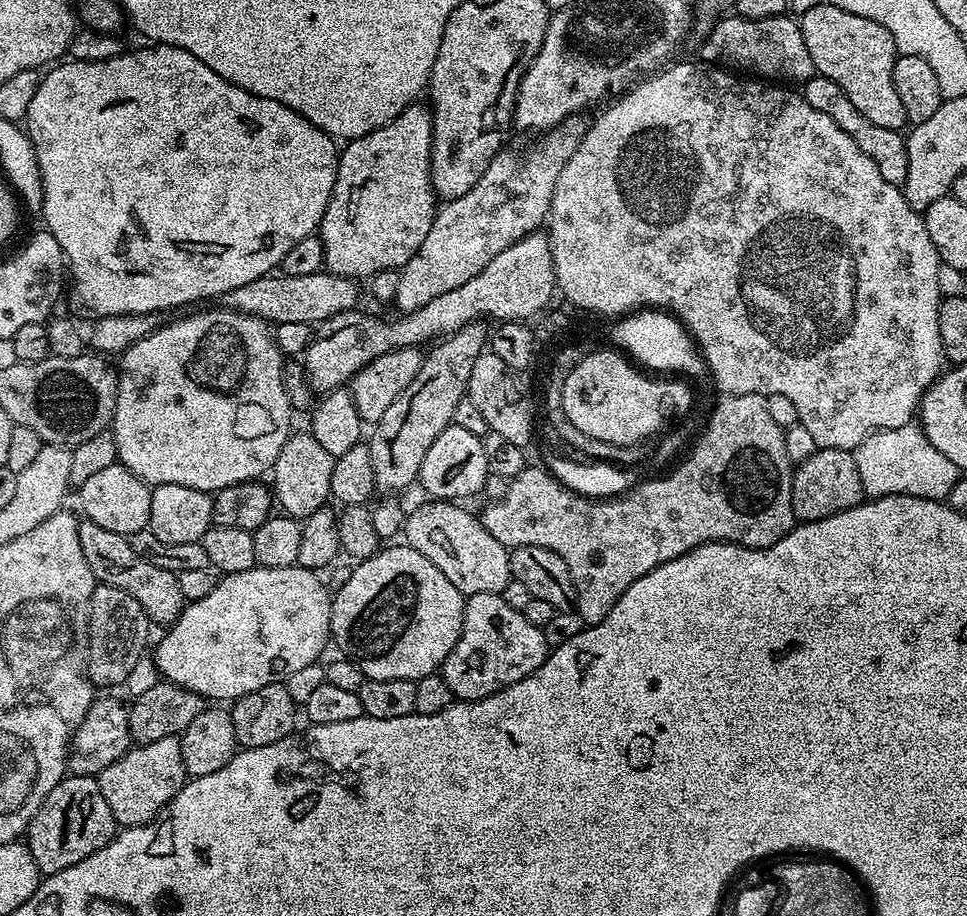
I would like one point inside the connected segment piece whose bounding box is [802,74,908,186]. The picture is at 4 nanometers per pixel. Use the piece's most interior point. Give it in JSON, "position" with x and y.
{"position":[888,150]}

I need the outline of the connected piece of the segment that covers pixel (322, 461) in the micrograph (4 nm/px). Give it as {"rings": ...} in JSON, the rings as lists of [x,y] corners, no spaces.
{"rings":[[[311,434],[289,435],[270,473],[270,488],[275,503],[284,507],[281,508],[283,515],[303,518],[329,503],[332,495],[330,474],[334,474],[335,461],[336,457],[331,456]]]}

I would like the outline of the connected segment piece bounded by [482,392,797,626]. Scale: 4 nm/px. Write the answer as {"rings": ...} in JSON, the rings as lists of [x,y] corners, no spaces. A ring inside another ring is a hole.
{"rings":[[[751,392],[737,396],[725,395],[720,399],[724,400],[717,402],[716,409],[713,410],[712,417],[709,418],[708,425],[705,426],[704,433],[700,436],[700,441],[693,446],[692,453],[669,476],[664,476],[661,480],[648,480],[645,484],[637,483],[631,490],[615,498],[592,499],[561,484],[547,467],[533,468],[533,466],[527,466],[510,480],[505,496],[500,499],[493,499],[488,504],[490,505],[489,508],[482,512],[486,530],[490,530],[490,534],[494,534],[494,538],[498,538],[498,542],[502,542],[504,547],[509,550],[518,546],[546,546],[546,550],[554,550],[554,554],[558,554],[558,558],[562,558],[562,562],[566,562],[566,566],[570,570],[570,578],[574,582],[574,590],[576,591],[575,615],[580,615],[584,619],[583,623],[588,626],[602,622],[602,618],[606,618],[610,614],[610,610],[616,605],[618,598],[622,598],[622,594],[626,594],[626,590],[635,580],[650,574],[650,570],[654,570],[674,558],[685,556],[687,552],[692,552],[694,549],[702,547],[703,544],[741,544],[743,548],[763,550],[778,543],[792,531],[797,523],[796,515],[792,509],[792,473],[794,466],[786,458],[784,429],[780,427],[778,422],[774,422],[774,418],[770,418],[770,414],[766,411],[766,402],[763,396]]]}

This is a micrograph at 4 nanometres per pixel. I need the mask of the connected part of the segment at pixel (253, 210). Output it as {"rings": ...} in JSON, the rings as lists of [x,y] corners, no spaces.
{"rings":[[[169,44],[144,47],[148,48],[140,48],[137,52],[124,50],[108,60],[72,60],[68,64],[60,62],[49,67],[43,73],[26,117],[26,133],[37,154],[43,184],[43,227],[63,250],[70,276],[72,272],[76,279],[77,294],[97,317],[160,314],[164,312],[163,308],[180,308],[211,296],[222,298],[236,287],[269,275],[279,269],[281,258],[294,242],[302,242],[302,238],[319,229],[336,181],[337,141],[321,128],[315,128],[306,117],[299,116],[277,100],[254,96],[237,84],[231,84],[186,50]]]}

